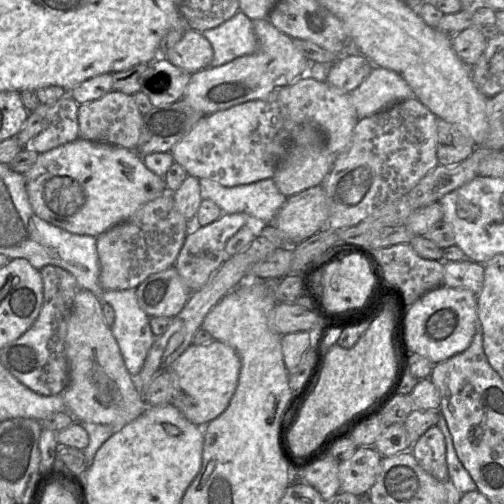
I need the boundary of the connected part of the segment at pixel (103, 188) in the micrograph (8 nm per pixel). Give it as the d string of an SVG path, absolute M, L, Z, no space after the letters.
M78 138L72 142L60 145L47 152L40 153L35 164L24 173L24 176L30 205L34 213L39 218L70 233L89 235L93 237L98 237L100 234L104 233L113 226L124 222L135 212L137 212L137 210L139 210L144 204L159 197L167 190L164 178L150 171L145 166L143 159L135 151L123 148L121 146L94 142L82 138Z

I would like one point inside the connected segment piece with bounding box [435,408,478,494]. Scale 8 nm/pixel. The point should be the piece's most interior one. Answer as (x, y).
(458, 475)

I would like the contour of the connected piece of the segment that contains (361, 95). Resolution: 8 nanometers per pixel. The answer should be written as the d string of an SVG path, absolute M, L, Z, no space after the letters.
M374 67L370 75L351 92L359 118L373 115L408 98L416 98L405 79L395 71Z

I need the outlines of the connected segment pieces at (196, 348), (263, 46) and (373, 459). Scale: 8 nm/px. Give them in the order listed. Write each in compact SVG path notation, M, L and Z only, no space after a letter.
M218 340L204 345L191 344L168 367L174 393L171 404L198 426L206 426L228 407L238 384L241 360L230 345Z
M268 18L252 20L254 33L258 42L258 49L250 55L240 56L233 61L218 67L207 67L191 74L190 81L181 100L195 110L208 115L217 111L227 110L233 106L268 96L277 88L287 86L299 79L310 67L310 62L295 46L293 38L281 32Z
M358 447L351 458L339 463L340 492L367 495L381 471L381 460L374 447Z

